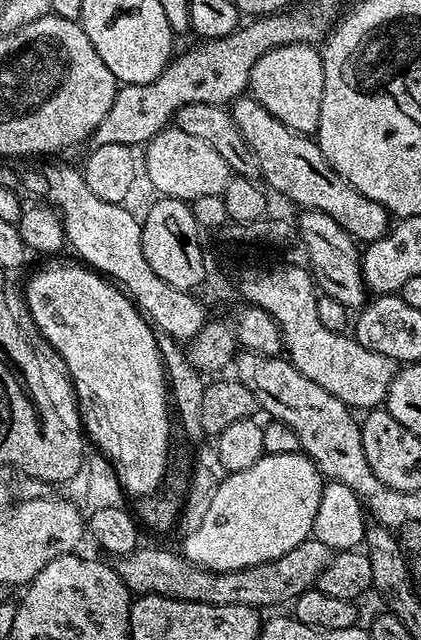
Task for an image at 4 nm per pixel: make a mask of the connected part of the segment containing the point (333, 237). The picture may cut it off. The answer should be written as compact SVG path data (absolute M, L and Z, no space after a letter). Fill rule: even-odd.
M303 210L300 211L298 215L299 228L297 224L297 236L303 239L303 248L307 251L308 262L306 261L306 263L309 265L309 271L316 285L318 285L322 291L324 288L337 303L344 304L345 307L352 308L352 310L362 308L369 299L369 293L367 291L367 284L363 281L363 262L361 259L360 245L344 228L337 226L337 222L333 222L333 218L329 218L329 214Z

